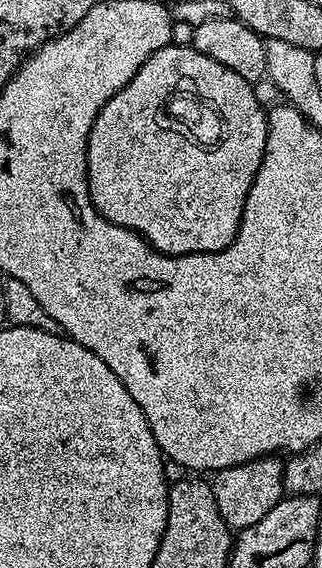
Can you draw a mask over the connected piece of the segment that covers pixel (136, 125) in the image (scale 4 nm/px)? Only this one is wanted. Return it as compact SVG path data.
M190 45L177 47L161 47L100 109L96 121L92 125L92 133L88 137L88 149L86 150L86 180L88 181L88 193L92 205L105 219L120 225L124 229L132 229L138 235L144 236L157 251L163 251L165 255L200 255L204 251L222 251L234 242L238 236L238 226L242 220L242 210L246 204L246 198L250 192L250 186L258 177L258 170L262 164L262 158L266 152L266 120L267 108L262 108L258 95L253 91L252 83L238 75L230 68L218 64L212 57L205 56Z

